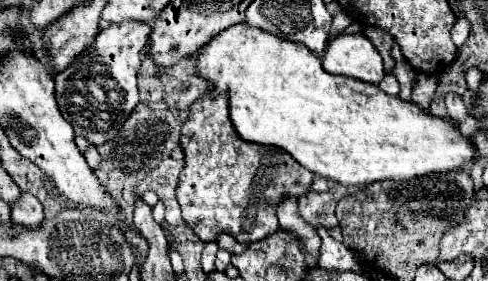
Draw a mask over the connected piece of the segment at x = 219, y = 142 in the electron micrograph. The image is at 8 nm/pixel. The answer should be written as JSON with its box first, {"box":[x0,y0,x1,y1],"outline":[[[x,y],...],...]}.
{"box":[176,92,314,244],"outline":[[[208,92],[202,98],[198,98],[196,104],[190,106],[190,114],[182,126],[180,146],[184,150],[184,170],[180,172],[176,198],[184,222],[192,228],[192,232],[202,242],[212,242],[216,240],[218,234],[230,234],[242,244],[250,244],[260,238],[266,238],[280,228],[276,222],[276,206],[282,202],[282,198],[286,194],[302,196],[310,192],[314,174],[298,166],[298,162],[290,154],[278,148],[250,144],[236,136],[236,130],[232,130],[232,122],[228,118],[226,96],[218,96],[212,100]]]}

